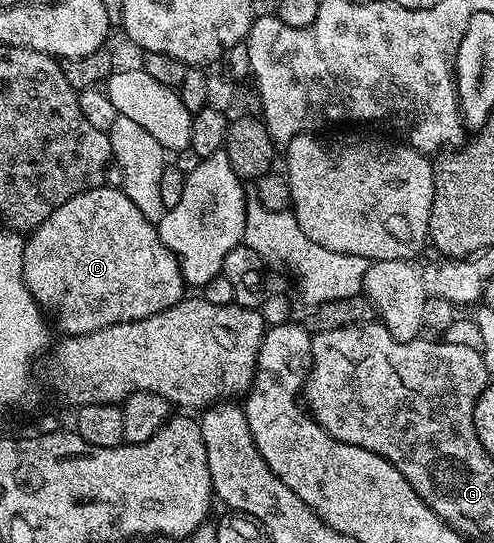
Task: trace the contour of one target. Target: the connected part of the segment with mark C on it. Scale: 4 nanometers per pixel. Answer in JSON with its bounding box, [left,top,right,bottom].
[23,184,186,337]

